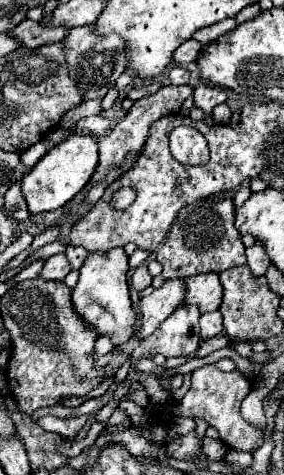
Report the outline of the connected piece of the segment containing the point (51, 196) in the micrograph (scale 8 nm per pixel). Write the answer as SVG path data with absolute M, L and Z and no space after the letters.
M72 134L52 150L48 150L24 176L22 176L22 196L28 202L30 212L48 212L70 202L90 180L98 164L98 144L92 136Z

